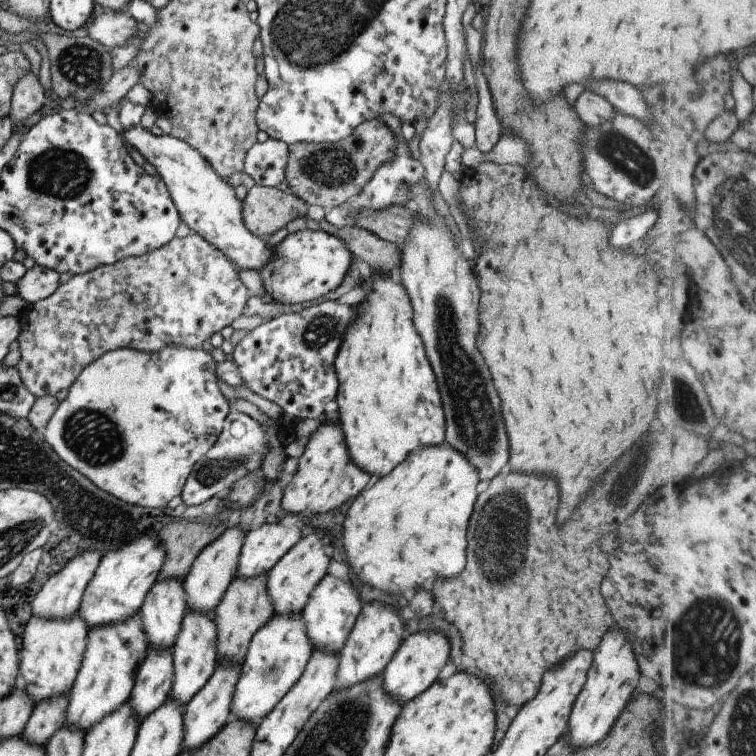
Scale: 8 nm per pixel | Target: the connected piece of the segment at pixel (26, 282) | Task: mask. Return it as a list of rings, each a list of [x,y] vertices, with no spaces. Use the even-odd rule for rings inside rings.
[[[33,265],[17,280],[16,295],[30,306],[49,296],[57,288],[57,282],[59,282],[59,274],[54,270]]]

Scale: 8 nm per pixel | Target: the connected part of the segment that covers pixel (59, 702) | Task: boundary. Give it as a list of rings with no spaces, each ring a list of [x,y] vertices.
[[[68,694],[53,695],[34,704],[21,737],[37,745],[45,746],[49,737],[63,724],[66,717]]]

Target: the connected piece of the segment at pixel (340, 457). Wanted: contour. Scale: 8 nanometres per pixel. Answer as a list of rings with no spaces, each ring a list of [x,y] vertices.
[[[320,419],[319,426],[308,436],[308,441],[298,458],[298,467],[280,498],[286,514],[317,515],[337,508],[358,494],[371,482],[371,476],[363,472],[348,455],[341,427],[335,421]]]

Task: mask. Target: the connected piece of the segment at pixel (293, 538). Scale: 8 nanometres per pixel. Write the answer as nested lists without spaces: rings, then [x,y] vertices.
[[[277,521],[246,532],[234,576],[249,578],[267,574],[277,560],[301,538],[301,525],[282,526]]]

